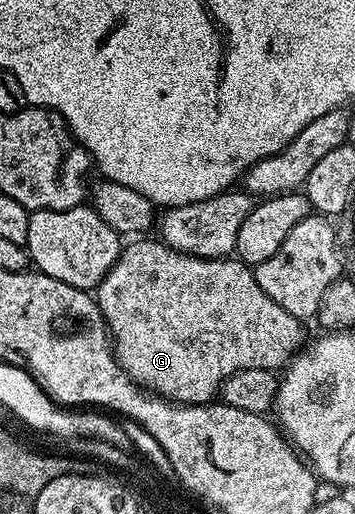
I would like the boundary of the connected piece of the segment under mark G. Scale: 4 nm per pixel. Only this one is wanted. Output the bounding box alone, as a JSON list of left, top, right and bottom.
[95,239,306,405]

